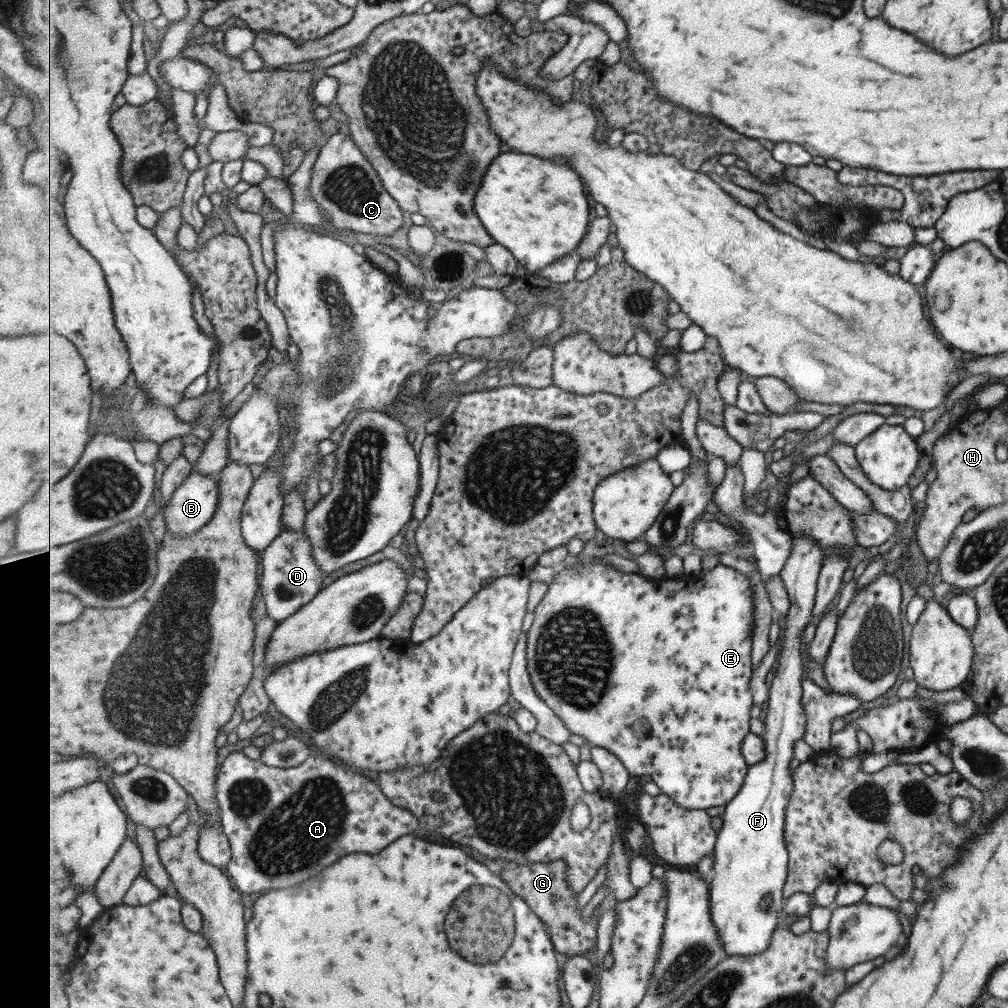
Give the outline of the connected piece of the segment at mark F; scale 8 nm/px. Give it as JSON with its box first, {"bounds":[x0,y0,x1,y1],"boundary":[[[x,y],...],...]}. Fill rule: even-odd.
{"bounds":[710,536,823,956],"boundary":[[[793,536],[792,551],[779,572],[779,576],[786,586],[789,598],[791,599],[790,611],[786,614],[787,620],[784,622],[784,634],[780,636],[783,641],[783,650],[778,660],[775,680],[770,685],[770,697],[766,716],[762,723],[762,737],[766,744],[766,756],[761,762],[750,765],[750,773],[743,788],[738,792],[738,796],[726,805],[722,815],[723,824],[718,830],[718,840],[715,847],[715,875],[710,886],[711,918],[723,941],[728,956],[733,955],[754,955],[764,953],[770,948],[774,932],[779,917],[785,915],[786,895],[784,888],[790,873],[790,851],[786,845],[786,812],[787,807],[794,793],[794,776],[791,775],[791,758],[795,756],[795,745],[798,740],[803,740],[807,732],[807,714],[803,708],[803,687],[804,676],[807,673],[803,666],[803,656],[801,656],[801,646],[805,638],[805,629],[809,616],[813,612],[814,601],[817,600],[817,584],[819,568],[823,560],[822,548],[809,536]]]}

